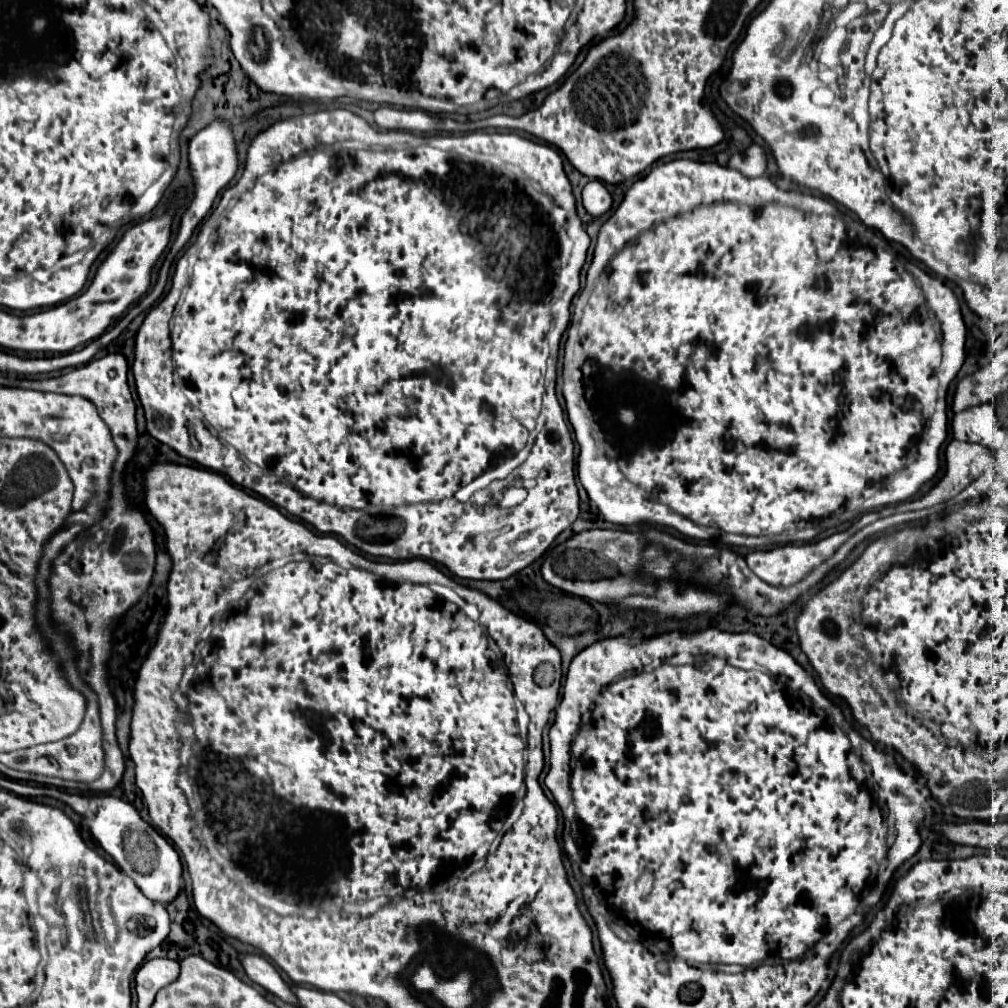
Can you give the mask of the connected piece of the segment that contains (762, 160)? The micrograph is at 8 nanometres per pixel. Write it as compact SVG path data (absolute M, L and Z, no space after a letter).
M750 144L744 152L734 154L728 160L728 168L738 170L746 178L758 178L758 176L764 176L764 172L766 172L766 158L768 156L762 146Z

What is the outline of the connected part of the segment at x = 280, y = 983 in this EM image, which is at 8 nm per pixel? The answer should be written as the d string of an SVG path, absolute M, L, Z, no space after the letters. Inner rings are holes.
M242 954L240 964L242 964L242 968L246 970L246 974L252 982L260 984L264 990L282 998L284 1002L290 1002L290 1004L296 1006L296 998L290 992L290 986L282 980L278 970L266 958L262 958L258 954Z

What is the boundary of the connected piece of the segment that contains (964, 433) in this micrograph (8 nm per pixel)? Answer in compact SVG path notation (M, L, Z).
M992 404L972 406L964 412L954 414L952 434L956 440L976 444L998 444L1004 438L1004 430L998 424Z

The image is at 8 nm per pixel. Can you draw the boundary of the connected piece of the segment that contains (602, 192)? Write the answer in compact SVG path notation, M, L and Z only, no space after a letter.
M592 180L582 190L582 204L584 204L584 208L586 208L588 214L602 216L604 212L610 210L612 196L604 188L604 184L600 184L598 180Z

